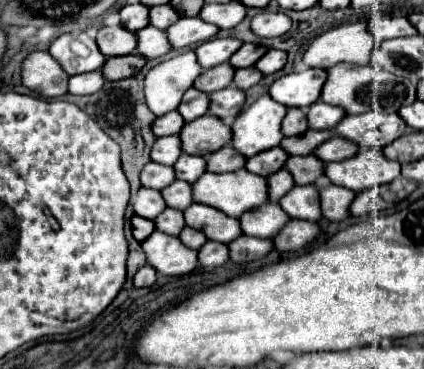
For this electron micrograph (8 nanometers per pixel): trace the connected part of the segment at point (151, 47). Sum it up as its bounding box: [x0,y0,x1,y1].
[137,26,171,58]

